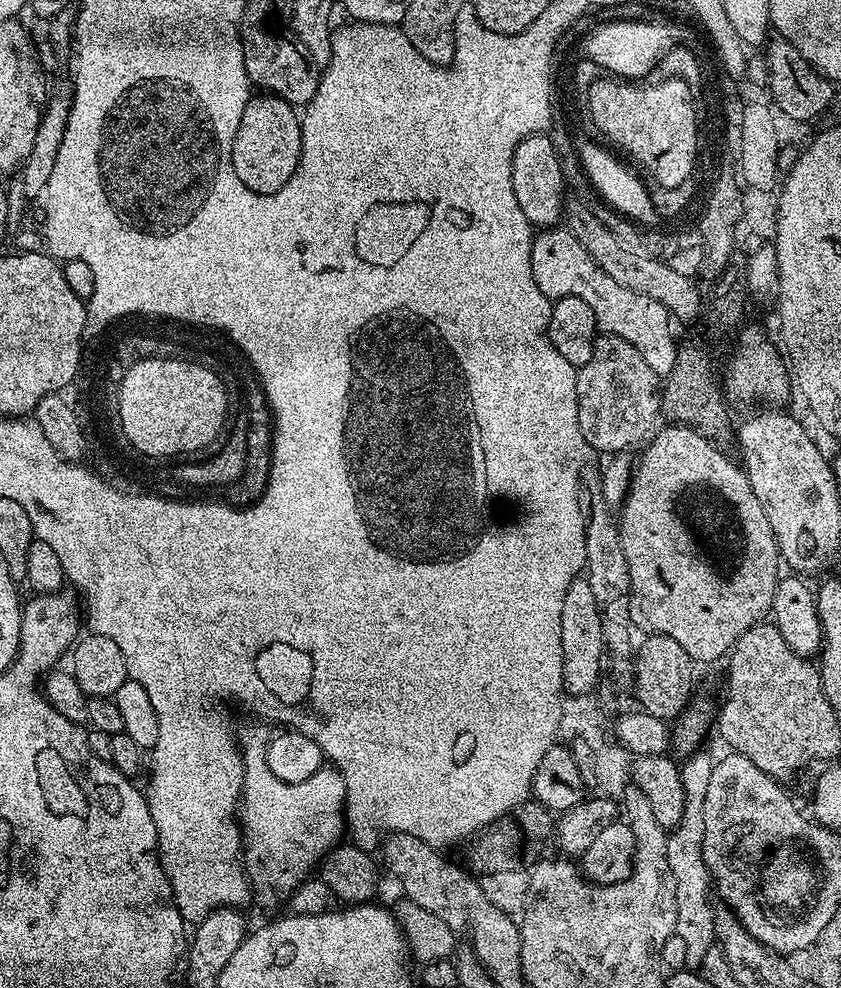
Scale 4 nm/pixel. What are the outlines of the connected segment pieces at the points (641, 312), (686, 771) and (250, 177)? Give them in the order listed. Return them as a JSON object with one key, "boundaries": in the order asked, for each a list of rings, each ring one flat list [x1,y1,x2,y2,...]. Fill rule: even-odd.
{"boundaries":[[[553,226,537,231,533,235,532,277,534,282,538,282,538,290,542,290,542,294,546,294,548,300,555,302,567,296,582,298,582,302,586,302,586,306,590,306,590,310,594,310,597,329,610,336,626,338,626,342,630,342,630,346,634,346,638,350,638,354,642,354,642,358,646,358,650,370,654,370,656,376,665,378,674,369,678,340,672,337,673,321,670,319,668,309,663,308,658,302,654,302,654,298,650,298,646,294,638,294,618,282,614,282,614,278,610,278,610,274,606,274,606,270,602,270,602,266,598,266,598,262,594,262,594,258,590,258,590,254,582,246,582,242,578,242,578,238,574,238,567,227]],[[706,750,691,754,681,763,684,794,684,810,679,824,668,835,668,856,664,861,670,866,671,876,675,880,675,904,678,906,678,918,675,919,675,933,687,945,686,966,691,971,699,971,705,962,706,954,716,944,716,924,713,904,708,902,710,877,703,858,704,799,714,766,714,758]],[[256,94,248,105,238,112,240,125,235,125,234,135,230,140,232,165,238,178,250,190,263,196,274,194,290,182,294,170,300,161,302,134,300,116,297,109,282,98,271,94]]]}

